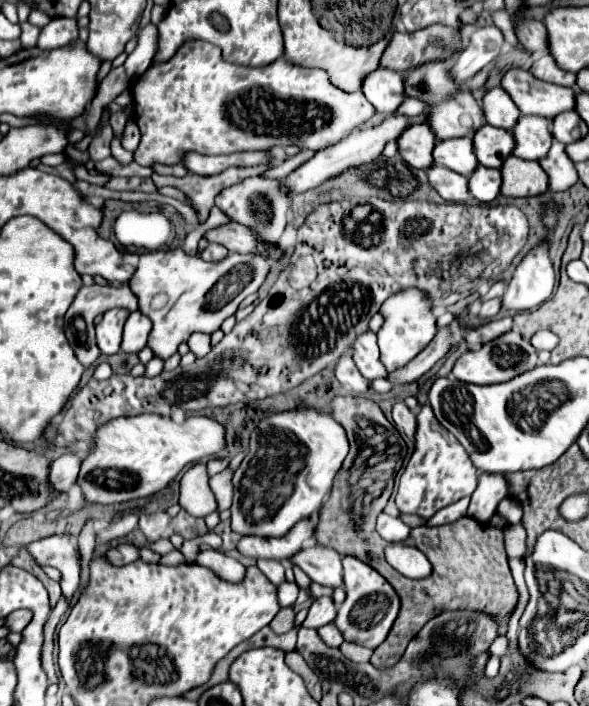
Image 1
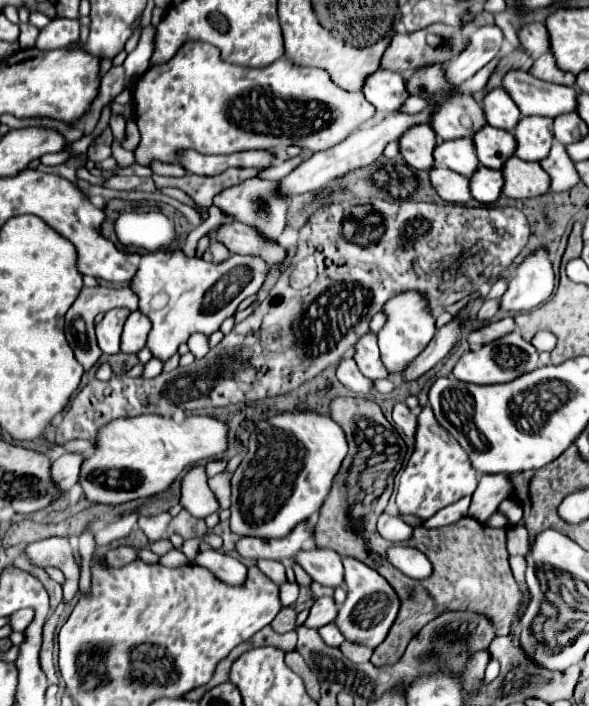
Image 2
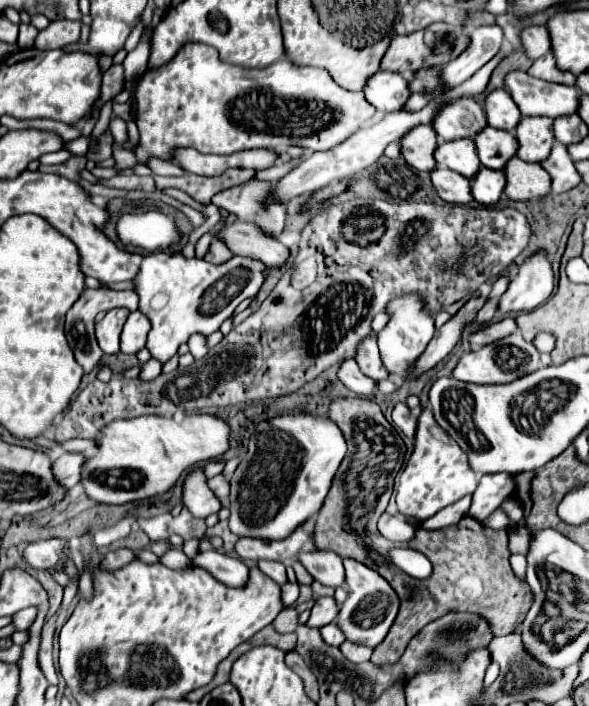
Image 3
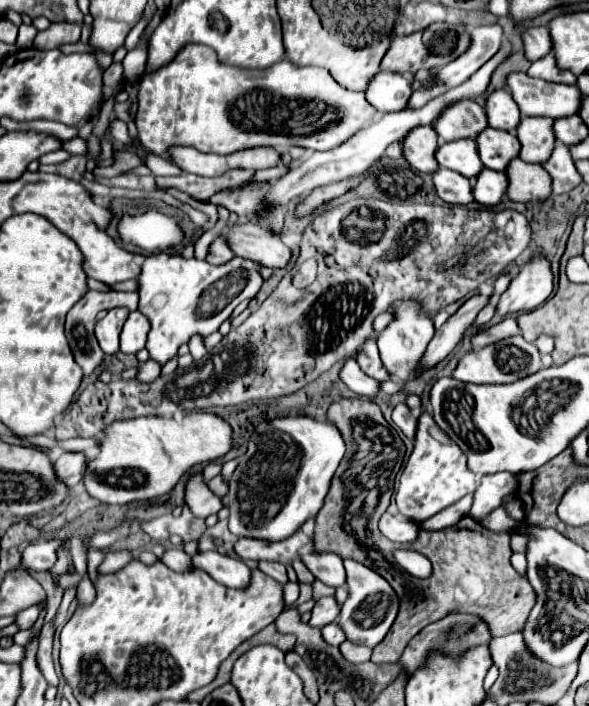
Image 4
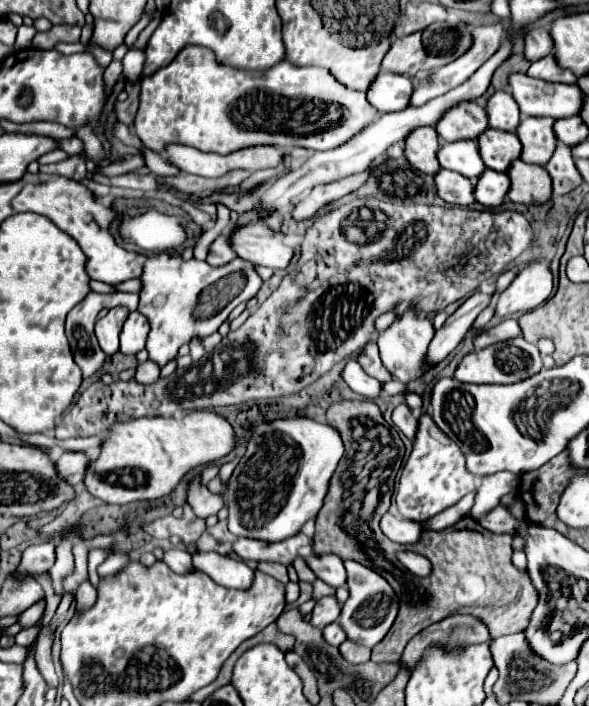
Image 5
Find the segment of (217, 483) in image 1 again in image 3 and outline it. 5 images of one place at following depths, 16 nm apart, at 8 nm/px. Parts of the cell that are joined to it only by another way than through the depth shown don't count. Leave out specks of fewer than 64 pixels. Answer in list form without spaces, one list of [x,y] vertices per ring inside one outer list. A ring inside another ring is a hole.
[[[218,474],[212,480],[208,480],[208,486],[210,486],[212,492],[216,492],[216,496],[222,502],[222,506],[226,508],[228,506],[228,480],[222,474]]]

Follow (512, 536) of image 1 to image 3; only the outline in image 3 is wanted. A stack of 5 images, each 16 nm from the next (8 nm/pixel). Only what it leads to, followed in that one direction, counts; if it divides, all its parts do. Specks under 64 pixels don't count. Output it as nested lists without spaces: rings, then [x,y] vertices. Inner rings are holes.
[[[520,524],[510,532],[510,552],[512,554],[526,554],[528,550],[528,530]]]

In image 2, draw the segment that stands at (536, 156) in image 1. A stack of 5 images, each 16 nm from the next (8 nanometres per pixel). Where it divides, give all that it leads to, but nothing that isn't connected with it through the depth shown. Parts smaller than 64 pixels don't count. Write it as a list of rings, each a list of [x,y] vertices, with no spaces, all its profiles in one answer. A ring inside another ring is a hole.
[[[522,116],[514,130],[518,150],[516,156],[526,162],[542,162],[552,148],[552,120],[540,116]]]

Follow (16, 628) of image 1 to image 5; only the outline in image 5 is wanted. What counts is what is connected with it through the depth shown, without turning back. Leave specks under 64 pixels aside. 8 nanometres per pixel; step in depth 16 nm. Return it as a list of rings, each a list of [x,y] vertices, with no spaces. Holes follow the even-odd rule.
[[[40,600],[18,616],[18,623],[24,628],[30,628],[34,626],[41,618],[42,613],[45,610],[46,603],[44,600]]]

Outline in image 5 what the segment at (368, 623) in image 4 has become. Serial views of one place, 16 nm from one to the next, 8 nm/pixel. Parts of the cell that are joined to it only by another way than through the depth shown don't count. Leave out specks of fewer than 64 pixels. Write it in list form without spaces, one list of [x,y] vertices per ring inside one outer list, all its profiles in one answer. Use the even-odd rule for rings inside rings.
[[[346,560],[344,566],[346,566],[346,572],[348,572],[346,586],[350,590],[350,598],[342,606],[342,614],[338,618],[338,624],[344,628],[348,640],[372,648],[388,634],[390,626],[394,624],[394,618],[396,618],[396,612],[398,612],[396,592],[378,572],[366,568],[358,562],[352,562],[352,560]]]

